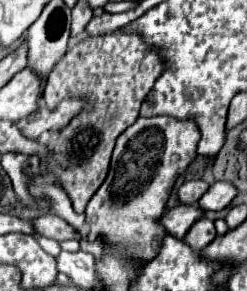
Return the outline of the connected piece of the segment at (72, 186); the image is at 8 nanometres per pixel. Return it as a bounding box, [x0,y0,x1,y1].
[41,29,165,213]

